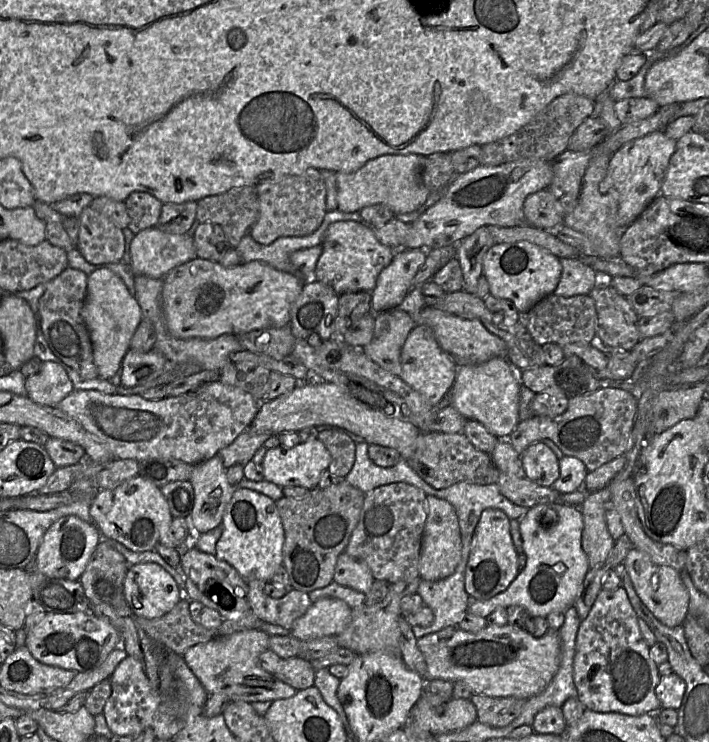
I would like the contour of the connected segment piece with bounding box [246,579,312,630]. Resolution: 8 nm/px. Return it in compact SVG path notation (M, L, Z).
M254 579L246 580L248 585L248 602L252 612L262 621L290 630L293 622L303 616L312 600L308 593L291 588L279 599L264 593L264 582Z

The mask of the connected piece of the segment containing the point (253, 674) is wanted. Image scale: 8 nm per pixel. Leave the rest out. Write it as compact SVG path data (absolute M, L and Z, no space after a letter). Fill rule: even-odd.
M243 630L194 645L182 657L208 695L218 694L226 696L230 702L248 703L290 698L299 690L285 684L259 665L260 654L268 650L269 638L262 630Z

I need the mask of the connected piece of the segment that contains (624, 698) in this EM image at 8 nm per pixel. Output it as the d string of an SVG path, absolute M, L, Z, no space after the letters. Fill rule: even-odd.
M620 586L614 590L602 589L589 614L580 622L573 661L573 681L577 698L586 709L599 713L614 712L640 716L656 713L661 708L655 693L660 680L658 665L651 658L650 647L640 632L638 618L626 590Z

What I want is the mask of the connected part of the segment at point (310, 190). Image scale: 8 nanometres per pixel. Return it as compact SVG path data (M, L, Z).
M309 168L300 175L283 176L255 186L259 217L249 235L259 244L268 245L280 237L307 236L322 224L326 209L326 185L321 171Z

